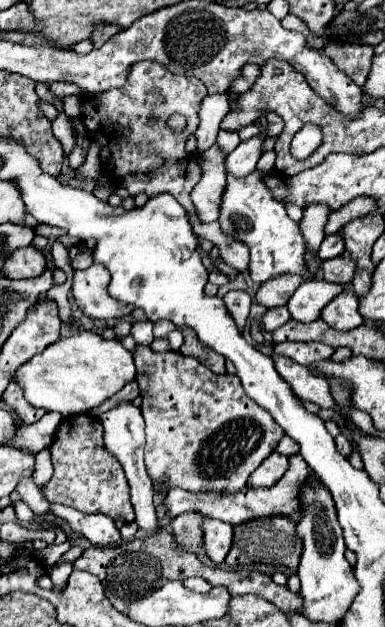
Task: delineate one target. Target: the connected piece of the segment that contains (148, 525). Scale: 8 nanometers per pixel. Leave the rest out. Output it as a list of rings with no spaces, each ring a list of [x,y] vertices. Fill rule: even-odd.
[[[121,403],[119,407],[99,415],[99,421],[103,425],[103,441],[105,447],[111,455],[115,455],[115,459],[123,465],[123,471],[127,475],[127,481],[131,485],[131,505],[135,509],[135,517],[137,517],[137,525],[145,535],[157,535],[161,531],[161,523],[157,519],[155,513],[155,505],[153,505],[153,483],[145,471],[145,463],[143,463],[143,447],[145,447],[145,421],[143,415],[137,407],[133,407],[131,403]]]

